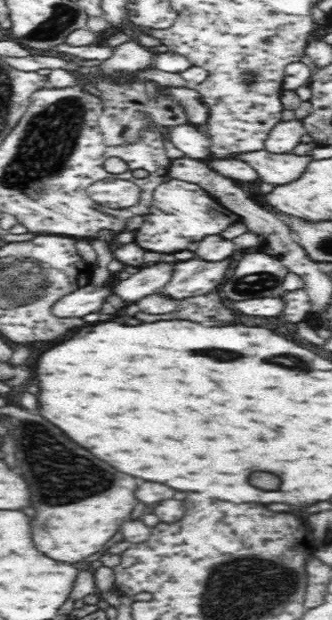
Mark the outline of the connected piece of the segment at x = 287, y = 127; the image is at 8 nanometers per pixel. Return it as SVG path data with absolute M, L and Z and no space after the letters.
M283 120L272 126L264 142L264 149L273 154L291 152L301 144L301 136L306 133L302 120Z

